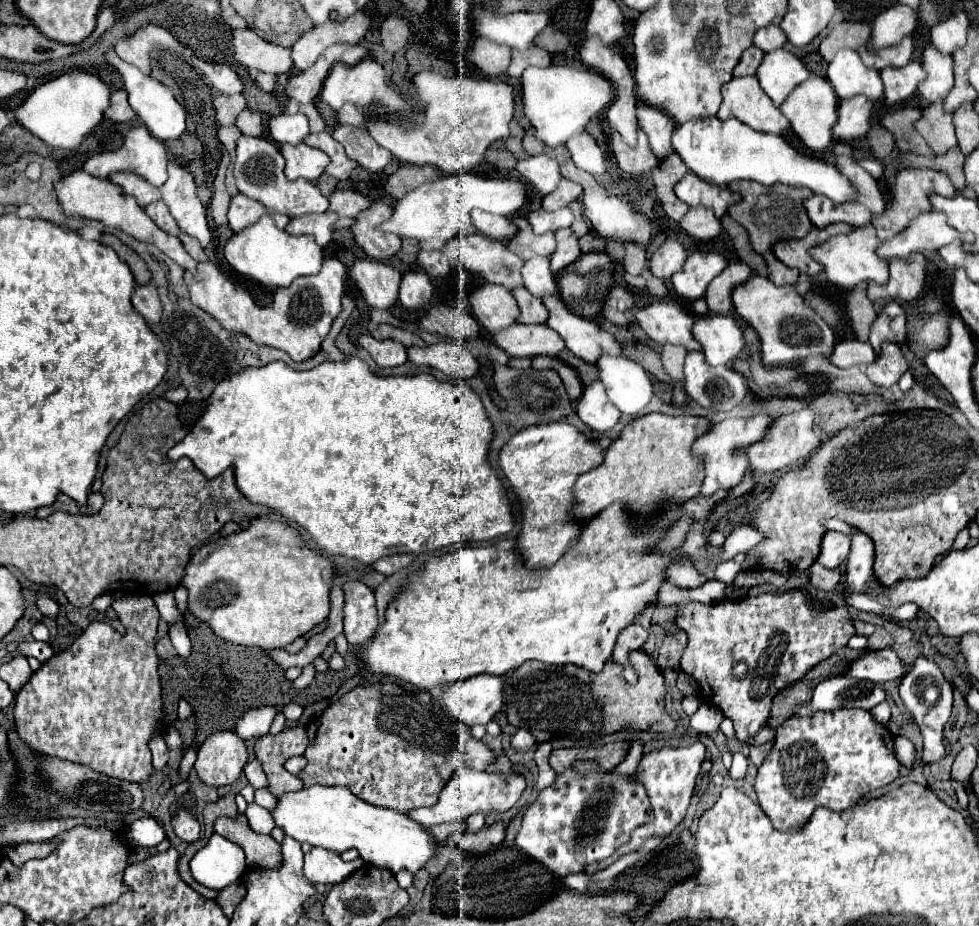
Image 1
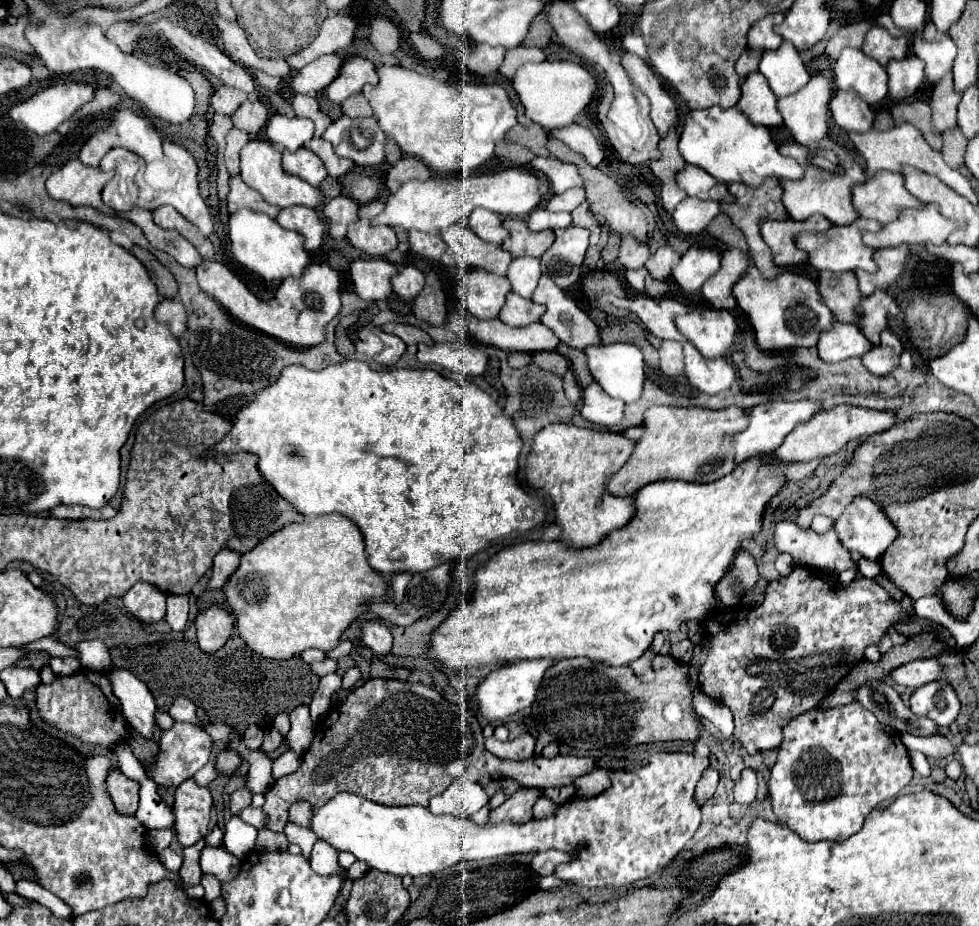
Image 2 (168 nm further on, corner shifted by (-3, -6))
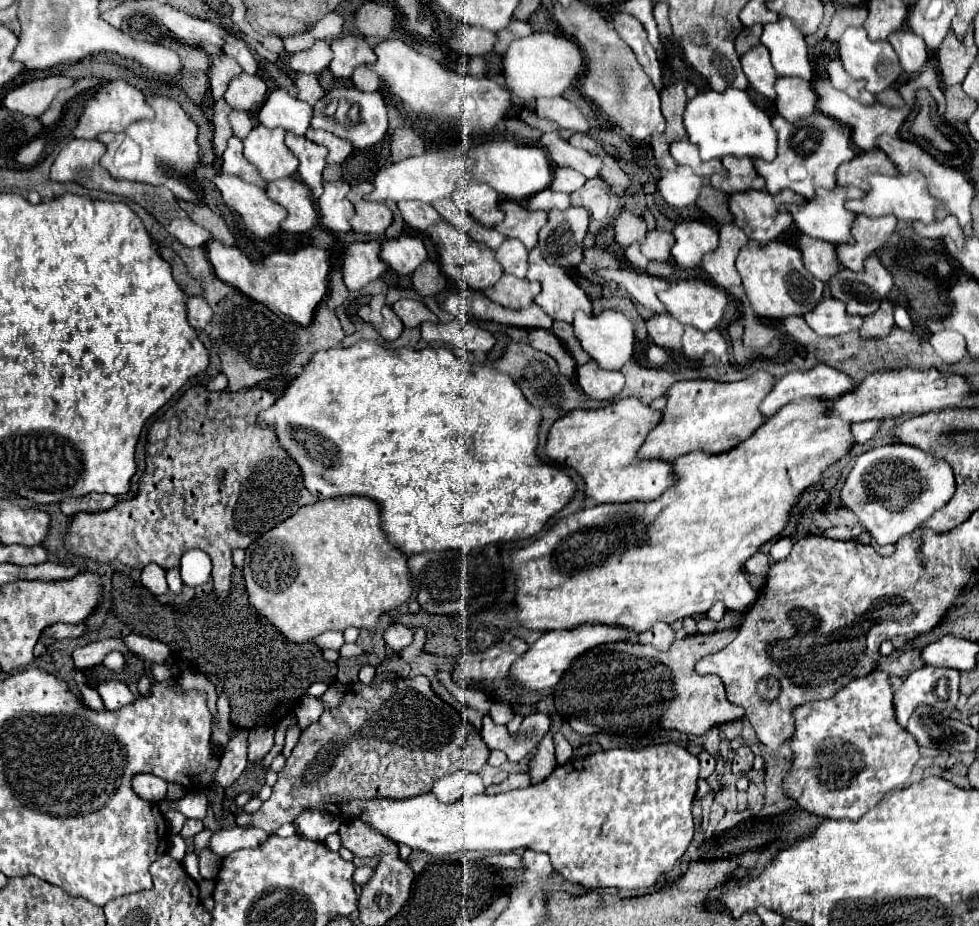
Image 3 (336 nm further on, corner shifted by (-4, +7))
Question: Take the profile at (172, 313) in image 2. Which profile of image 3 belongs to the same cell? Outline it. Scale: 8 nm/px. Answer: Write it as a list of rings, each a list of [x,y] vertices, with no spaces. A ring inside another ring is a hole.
[[[201,296],[187,298],[187,320],[193,328],[205,330],[205,326],[211,322],[211,318],[213,318],[213,310]]]

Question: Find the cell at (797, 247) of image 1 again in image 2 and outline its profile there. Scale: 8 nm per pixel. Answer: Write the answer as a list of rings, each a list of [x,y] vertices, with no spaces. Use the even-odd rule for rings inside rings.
[[[814,215],[808,221],[792,221],[792,223],[764,223],[762,239],[772,251],[774,263],[778,267],[792,267],[804,263],[808,257],[804,251],[796,247],[796,235],[802,231],[824,233],[832,227],[832,223],[820,215]]]

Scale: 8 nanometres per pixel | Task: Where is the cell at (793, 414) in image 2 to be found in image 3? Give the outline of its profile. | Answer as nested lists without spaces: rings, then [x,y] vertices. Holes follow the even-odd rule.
[[[819,362],[811,370],[803,372],[789,372],[785,378],[777,380],[773,390],[761,402],[761,412],[765,418],[771,418],[781,406],[791,400],[805,398],[805,396],[819,396],[825,400],[835,400],[859,384],[845,372]]]

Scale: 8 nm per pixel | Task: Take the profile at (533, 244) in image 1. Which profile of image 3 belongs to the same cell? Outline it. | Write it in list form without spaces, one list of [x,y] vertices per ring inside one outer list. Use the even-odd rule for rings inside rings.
[[[505,200],[501,202],[501,210],[505,212],[505,220],[497,224],[497,230],[507,238],[517,238],[531,250],[537,244],[537,232],[547,222],[545,212],[531,212],[523,204]]]

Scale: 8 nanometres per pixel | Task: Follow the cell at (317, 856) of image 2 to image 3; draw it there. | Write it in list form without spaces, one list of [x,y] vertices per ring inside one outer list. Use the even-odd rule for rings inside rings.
[[[317,810],[301,812],[293,824],[297,828],[297,834],[315,842],[323,842],[331,832],[337,832],[341,826],[339,820],[331,818],[329,814],[321,814]]]

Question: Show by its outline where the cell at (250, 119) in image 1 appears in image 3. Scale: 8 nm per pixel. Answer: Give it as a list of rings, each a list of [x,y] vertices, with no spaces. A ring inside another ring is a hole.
[[[241,72],[239,76],[235,76],[229,82],[223,98],[231,108],[251,110],[253,106],[263,104],[265,94],[267,94],[267,86],[259,76],[251,76],[251,74]]]

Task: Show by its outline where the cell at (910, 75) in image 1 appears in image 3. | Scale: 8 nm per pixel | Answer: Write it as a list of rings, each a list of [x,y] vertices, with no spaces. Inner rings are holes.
[[[899,28],[887,40],[895,48],[895,52],[897,52],[899,60],[901,60],[901,68],[905,72],[915,74],[927,62],[927,46],[925,46],[925,40],[921,36],[917,36],[917,34],[913,34],[911,30]]]

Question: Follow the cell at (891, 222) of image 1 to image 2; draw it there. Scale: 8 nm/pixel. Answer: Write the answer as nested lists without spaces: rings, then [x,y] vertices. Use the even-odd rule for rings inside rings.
[[[880,171],[876,179],[854,187],[852,203],[860,217],[876,219],[882,225],[892,223],[902,211],[924,207],[924,203],[904,187],[904,177],[890,171]]]

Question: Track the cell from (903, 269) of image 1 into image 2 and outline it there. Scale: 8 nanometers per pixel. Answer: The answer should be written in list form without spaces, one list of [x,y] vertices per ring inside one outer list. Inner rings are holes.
[[[896,247],[896,249],[888,249],[888,251],[876,251],[878,273],[868,275],[864,271],[856,271],[862,295],[868,297],[876,289],[888,289],[890,285],[894,285],[902,277],[902,273],[906,269],[908,257],[910,257],[910,249],[908,247]]]

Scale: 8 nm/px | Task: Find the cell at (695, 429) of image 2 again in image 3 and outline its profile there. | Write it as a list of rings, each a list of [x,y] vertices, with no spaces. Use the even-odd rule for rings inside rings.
[[[757,370],[755,376],[739,382],[715,382],[715,380],[681,380],[675,382],[667,396],[667,408],[663,420],[649,432],[641,454],[645,458],[675,460],[693,450],[709,450],[713,454],[731,450],[749,438],[763,422],[765,416],[759,410],[759,404],[773,388],[775,378],[767,370]]]

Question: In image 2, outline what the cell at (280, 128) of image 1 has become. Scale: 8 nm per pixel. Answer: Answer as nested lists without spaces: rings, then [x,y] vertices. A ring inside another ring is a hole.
[[[274,115],[266,125],[266,137],[288,151],[298,151],[314,137],[314,123],[310,119],[288,119],[284,115]]]

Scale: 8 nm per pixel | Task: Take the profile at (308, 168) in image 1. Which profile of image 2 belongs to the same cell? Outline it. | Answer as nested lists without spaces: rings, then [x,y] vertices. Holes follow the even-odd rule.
[[[300,147],[300,151],[296,151],[296,153],[284,151],[282,153],[282,167],[290,175],[296,175],[296,177],[304,179],[312,187],[320,187],[322,179],[326,177],[326,167],[324,167],[322,159],[316,157],[306,147]]]

